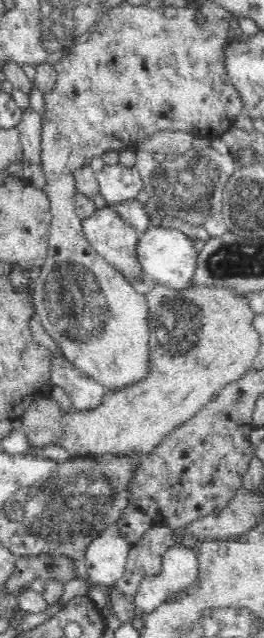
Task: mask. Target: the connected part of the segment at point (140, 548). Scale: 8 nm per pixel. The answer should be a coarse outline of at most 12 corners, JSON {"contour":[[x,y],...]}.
{"contour":[[153,526],[129,548],[114,587],[132,600],[161,567],[175,529]]}

